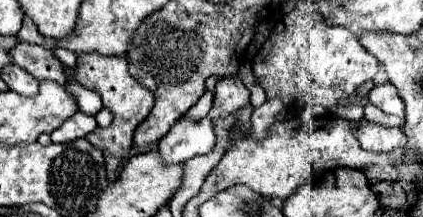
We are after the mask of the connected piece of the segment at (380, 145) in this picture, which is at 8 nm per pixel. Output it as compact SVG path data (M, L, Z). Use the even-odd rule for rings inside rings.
M365 123L355 131L361 147L371 153L391 153L405 147L405 135L401 127L383 127L375 123Z

